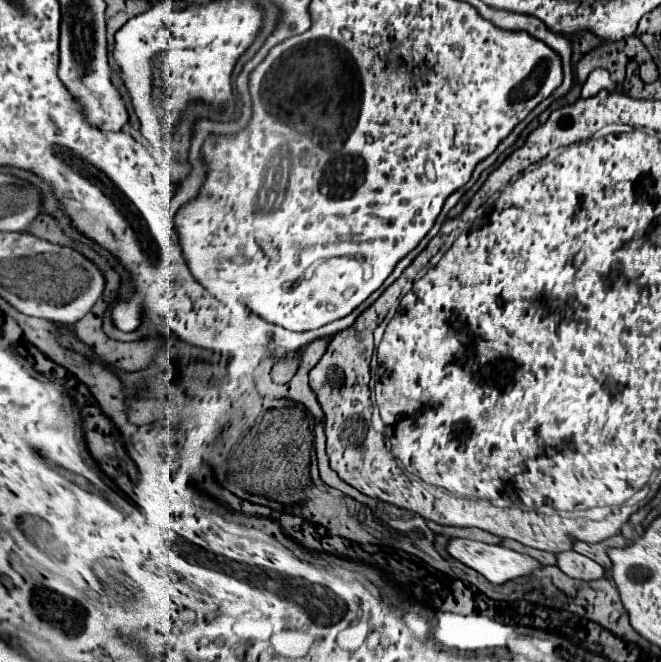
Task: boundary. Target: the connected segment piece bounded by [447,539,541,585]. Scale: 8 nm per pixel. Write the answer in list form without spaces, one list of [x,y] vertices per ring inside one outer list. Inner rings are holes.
[[[451,539],[447,551],[467,567],[485,575],[491,583],[505,583],[519,575],[529,575],[541,569],[531,557],[525,557],[517,551],[505,549],[501,545],[487,545],[469,539]]]

